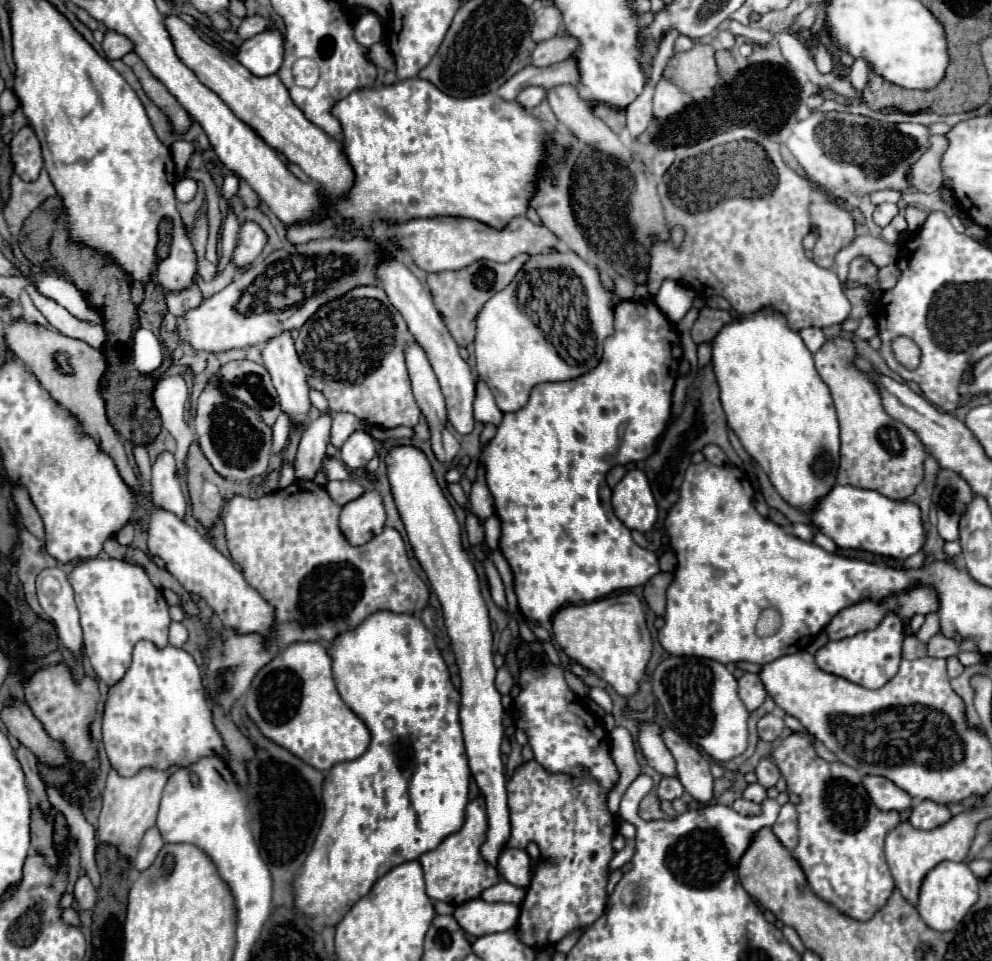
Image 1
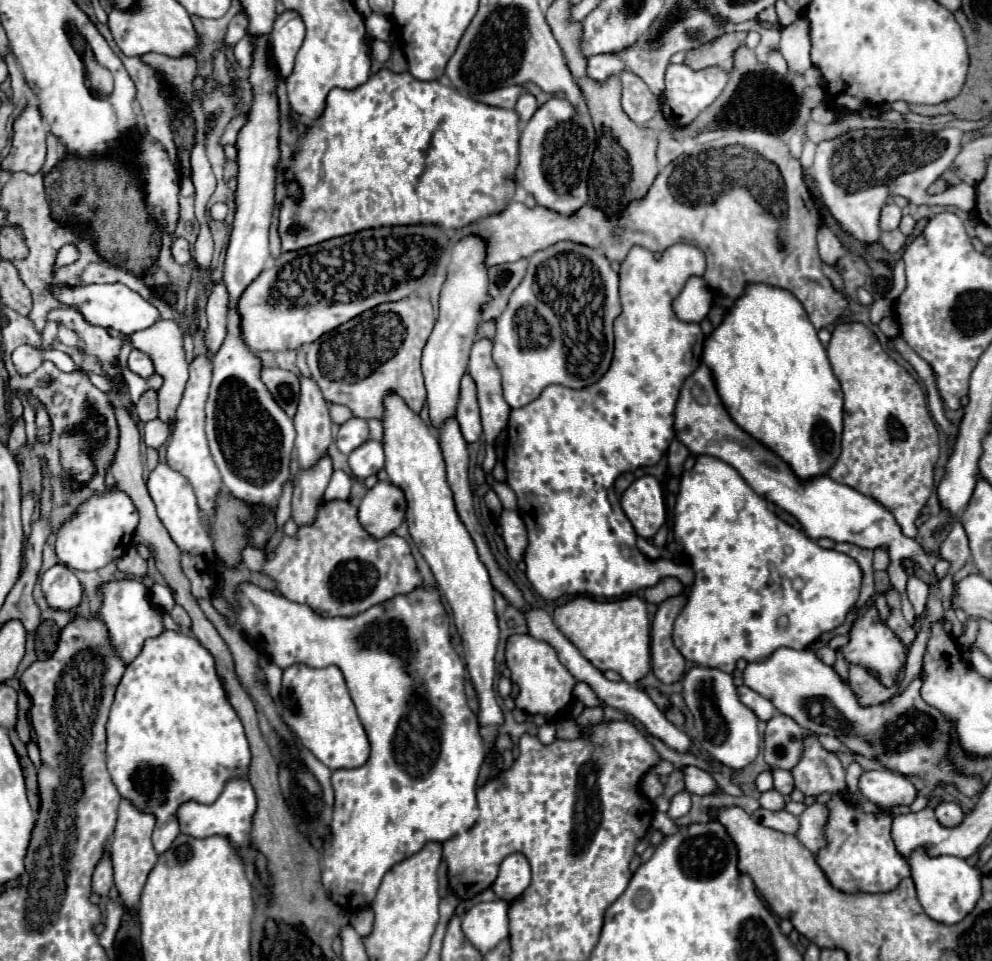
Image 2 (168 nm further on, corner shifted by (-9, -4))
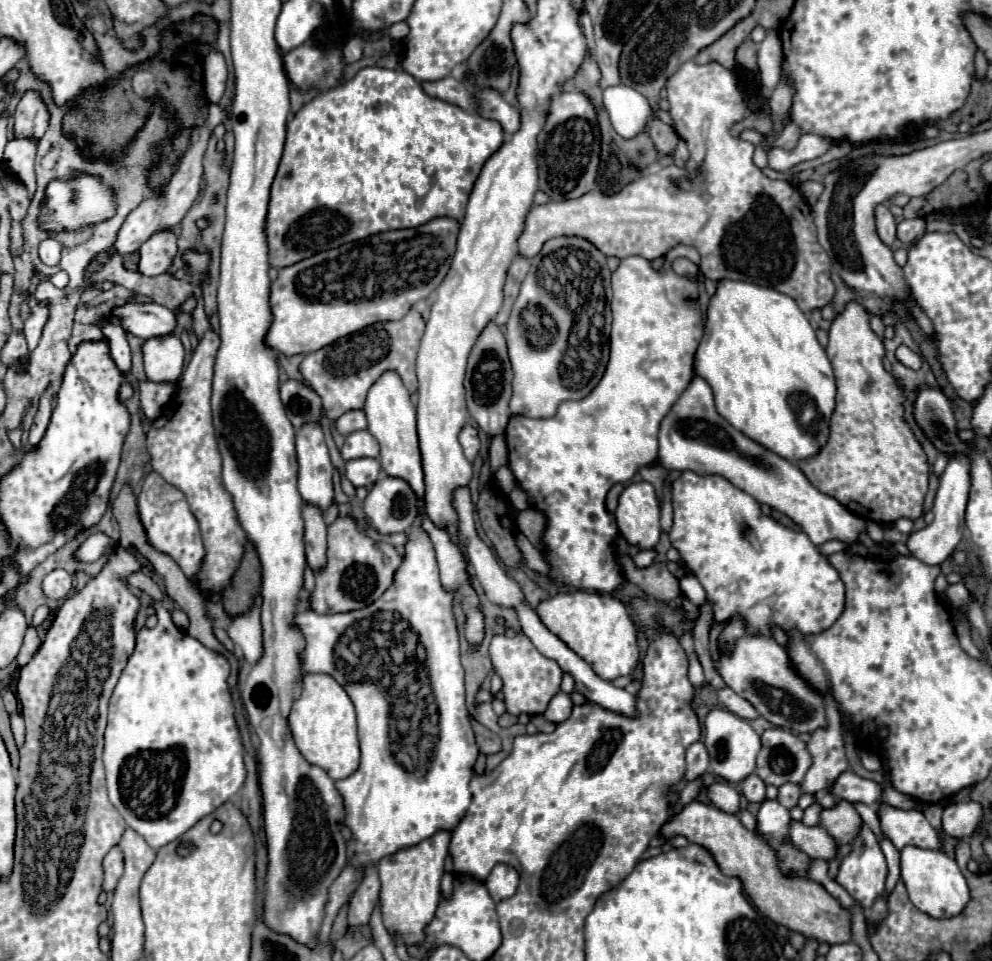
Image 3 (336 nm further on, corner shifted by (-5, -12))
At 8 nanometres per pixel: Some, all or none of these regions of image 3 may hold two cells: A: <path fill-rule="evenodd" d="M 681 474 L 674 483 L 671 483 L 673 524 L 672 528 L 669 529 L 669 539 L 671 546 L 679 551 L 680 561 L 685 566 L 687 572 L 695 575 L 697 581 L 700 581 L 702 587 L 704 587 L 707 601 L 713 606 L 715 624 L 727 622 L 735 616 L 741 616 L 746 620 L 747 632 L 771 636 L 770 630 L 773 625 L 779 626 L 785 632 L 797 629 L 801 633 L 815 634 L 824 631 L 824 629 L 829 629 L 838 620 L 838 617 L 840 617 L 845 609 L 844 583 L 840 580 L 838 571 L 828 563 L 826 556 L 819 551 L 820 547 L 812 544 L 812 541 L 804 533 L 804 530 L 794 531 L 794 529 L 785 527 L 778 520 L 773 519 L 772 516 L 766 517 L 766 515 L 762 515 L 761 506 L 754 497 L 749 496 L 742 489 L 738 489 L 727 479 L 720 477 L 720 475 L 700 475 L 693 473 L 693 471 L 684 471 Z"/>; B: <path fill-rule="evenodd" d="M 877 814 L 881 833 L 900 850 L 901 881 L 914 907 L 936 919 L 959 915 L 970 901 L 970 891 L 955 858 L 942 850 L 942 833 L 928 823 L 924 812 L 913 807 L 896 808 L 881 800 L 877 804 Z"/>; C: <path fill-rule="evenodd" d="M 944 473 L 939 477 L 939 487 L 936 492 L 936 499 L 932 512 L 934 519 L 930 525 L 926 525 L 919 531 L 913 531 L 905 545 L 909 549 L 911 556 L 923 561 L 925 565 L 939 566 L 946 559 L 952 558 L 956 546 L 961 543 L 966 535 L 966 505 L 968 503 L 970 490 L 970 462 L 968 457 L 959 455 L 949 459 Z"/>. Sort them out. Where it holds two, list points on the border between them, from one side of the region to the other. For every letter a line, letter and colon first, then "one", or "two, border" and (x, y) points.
A: one
B: two, border (941, 849), (906, 844), (900, 850)
C: one

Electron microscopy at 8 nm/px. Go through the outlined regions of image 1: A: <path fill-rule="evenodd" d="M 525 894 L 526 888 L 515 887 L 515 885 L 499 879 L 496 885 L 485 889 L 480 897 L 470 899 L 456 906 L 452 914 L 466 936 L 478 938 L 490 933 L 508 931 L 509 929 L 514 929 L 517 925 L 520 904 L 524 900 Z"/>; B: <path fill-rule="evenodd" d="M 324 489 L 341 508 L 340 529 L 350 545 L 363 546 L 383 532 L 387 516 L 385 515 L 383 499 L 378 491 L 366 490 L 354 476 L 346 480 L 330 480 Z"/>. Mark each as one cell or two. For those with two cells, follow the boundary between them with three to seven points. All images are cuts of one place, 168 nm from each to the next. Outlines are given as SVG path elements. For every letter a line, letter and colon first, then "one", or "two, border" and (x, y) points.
A: two, border (479, 898), (488, 902), (512, 902), (519, 906)
B: two, border (365, 489), (353, 498), (341, 508)

